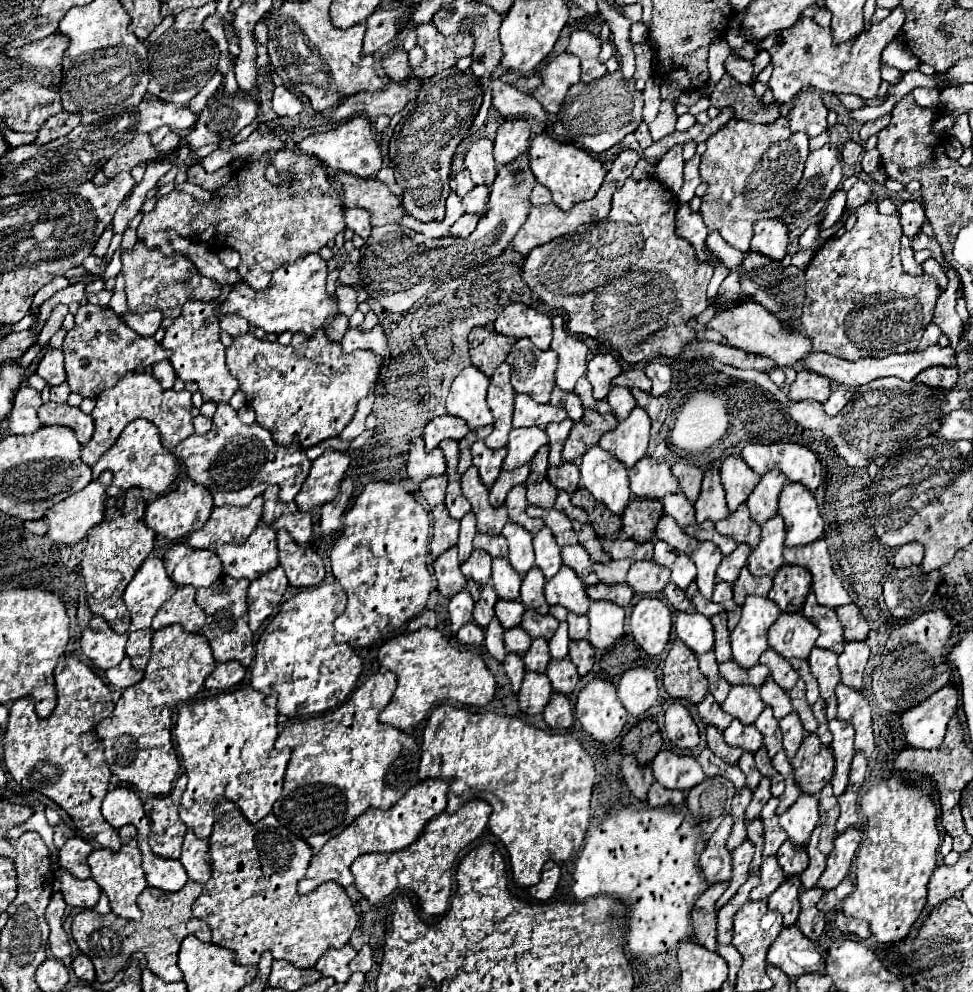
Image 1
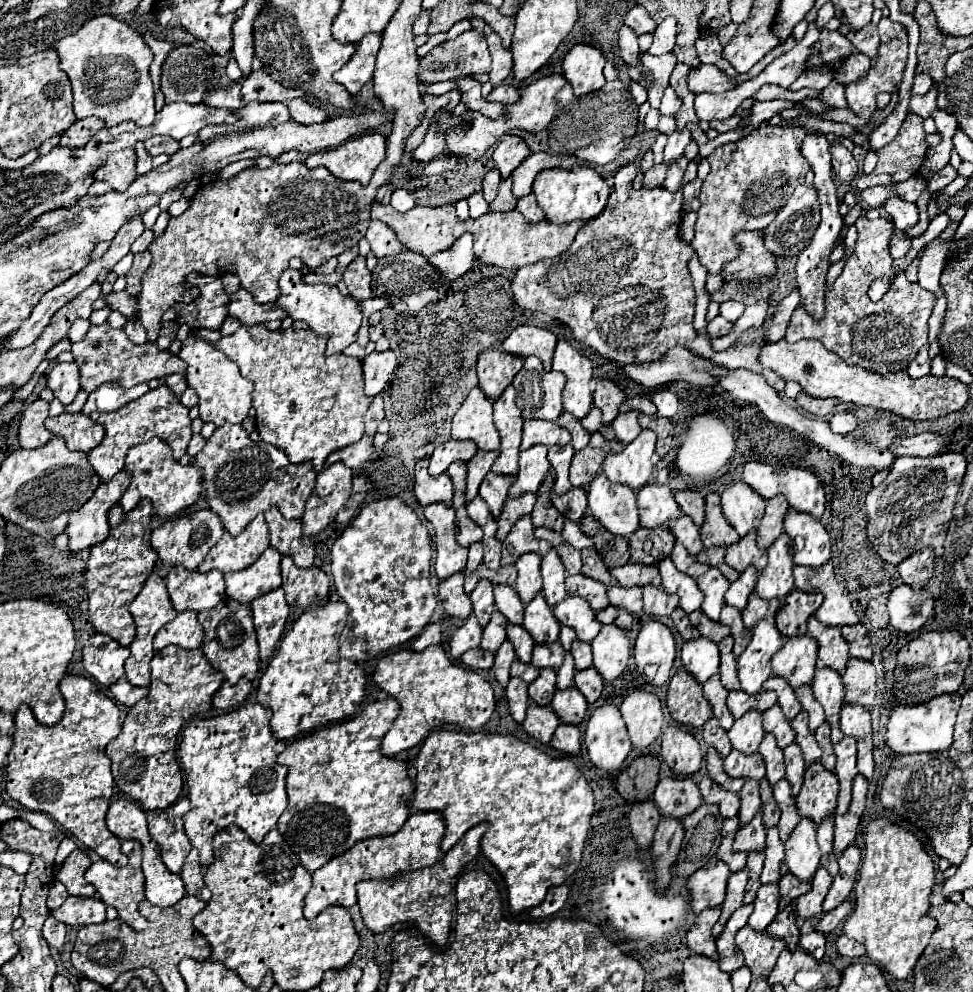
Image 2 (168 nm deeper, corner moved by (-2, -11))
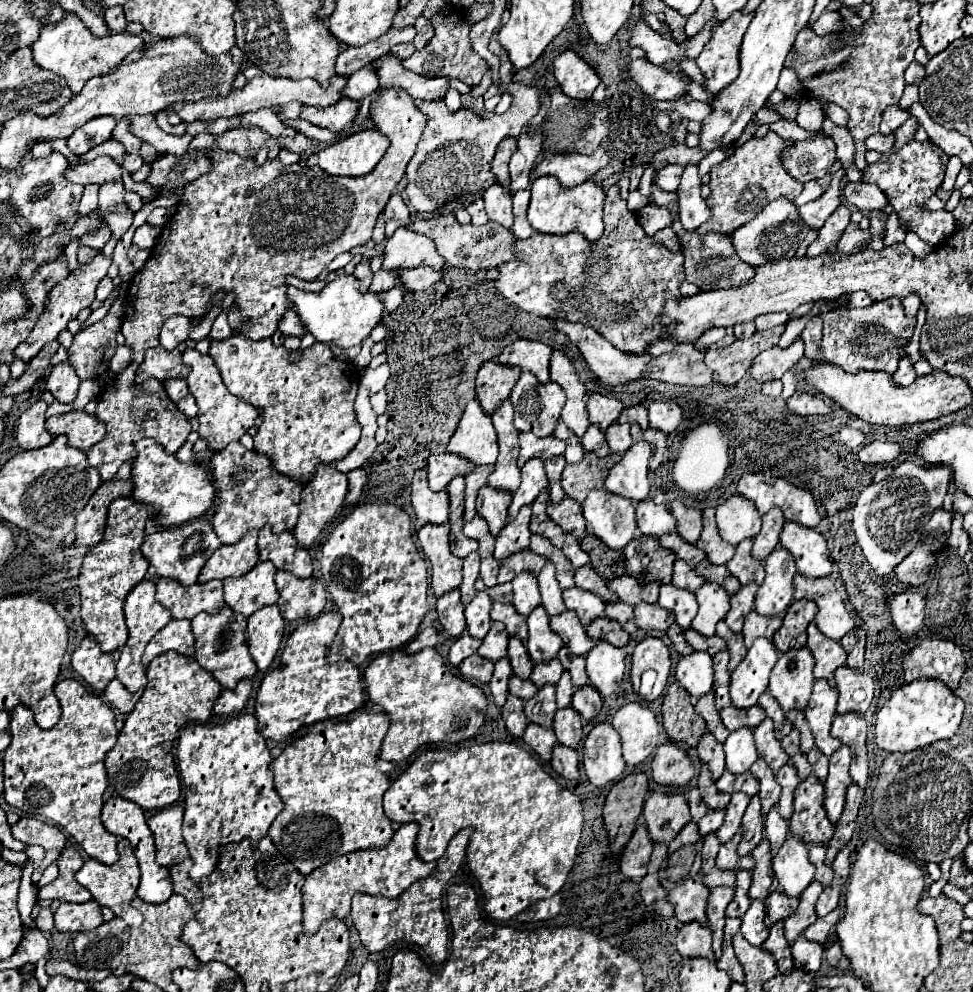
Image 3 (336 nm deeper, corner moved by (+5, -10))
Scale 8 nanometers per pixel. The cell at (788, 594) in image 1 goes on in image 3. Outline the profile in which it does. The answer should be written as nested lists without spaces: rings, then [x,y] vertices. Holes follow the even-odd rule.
[[[807,599],[793,601],[785,611],[781,629],[773,635],[775,647],[783,653],[791,649],[791,643],[793,647],[805,647],[805,641],[807,641],[805,629],[815,619],[815,613],[817,613],[817,605],[813,601],[807,601]]]

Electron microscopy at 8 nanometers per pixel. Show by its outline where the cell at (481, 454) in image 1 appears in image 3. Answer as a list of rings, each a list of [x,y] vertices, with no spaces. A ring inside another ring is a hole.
[[[483,485],[477,495],[477,513],[489,523],[489,533],[497,535],[507,523],[507,507],[511,503],[511,493]]]

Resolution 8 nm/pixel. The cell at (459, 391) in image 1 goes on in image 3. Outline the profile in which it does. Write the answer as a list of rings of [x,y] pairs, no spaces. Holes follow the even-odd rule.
[[[477,399],[467,403],[447,451],[473,461],[475,465],[497,461],[497,435],[491,417],[481,409]]]

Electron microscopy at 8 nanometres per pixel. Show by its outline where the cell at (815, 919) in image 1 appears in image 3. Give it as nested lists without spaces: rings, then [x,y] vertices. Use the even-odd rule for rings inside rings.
[[[799,935],[791,949],[793,949],[793,961],[795,961],[797,969],[803,969],[807,973],[815,973],[819,969],[823,945],[807,941],[803,935]]]

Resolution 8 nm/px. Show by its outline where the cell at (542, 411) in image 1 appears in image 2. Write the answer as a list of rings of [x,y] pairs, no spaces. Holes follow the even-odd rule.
[[[526,420],[524,422],[524,436],[520,450],[528,450],[530,446],[544,444],[544,446],[566,446],[570,444],[570,432],[560,428],[556,422],[546,420]]]

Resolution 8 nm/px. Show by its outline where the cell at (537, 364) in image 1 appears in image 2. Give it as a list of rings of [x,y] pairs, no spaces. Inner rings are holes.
[[[526,358],[524,368],[512,382],[516,388],[516,406],[522,410],[522,418],[556,422],[562,414],[564,384],[566,378],[562,372],[544,372],[538,358]]]

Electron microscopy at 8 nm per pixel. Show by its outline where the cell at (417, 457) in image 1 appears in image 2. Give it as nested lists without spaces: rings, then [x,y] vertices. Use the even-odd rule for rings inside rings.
[[[420,460],[416,464],[416,484],[414,494],[422,506],[430,506],[434,502],[442,502],[446,506],[452,506],[452,482],[448,474],[442,474],[438,478],[428,474],[428,460]]]

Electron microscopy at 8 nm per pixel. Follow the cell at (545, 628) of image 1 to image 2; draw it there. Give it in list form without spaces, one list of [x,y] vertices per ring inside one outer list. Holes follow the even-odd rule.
[[[560,642],[554,644],[536,644],[534,652],[532,652],[532,664],[536,668],[552,668],[558,670],[558,666],[562,666],[564,662],[564,650],[560,646]]]

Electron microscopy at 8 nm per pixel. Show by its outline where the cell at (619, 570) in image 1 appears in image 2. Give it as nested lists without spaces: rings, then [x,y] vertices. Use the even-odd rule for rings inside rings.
[[[608,586],[610,604],[626,608],[630,614],[642,614],[642,588],[622,588],[622,586]]]

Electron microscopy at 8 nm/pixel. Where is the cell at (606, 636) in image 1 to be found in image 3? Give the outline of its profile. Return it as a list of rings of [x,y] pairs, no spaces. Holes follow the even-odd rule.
[[[597,641],[595,647],[587,653],[587,677],[589,683],[609,697],[617,691],[625,673],[625,653],[619,647],[613,647],[609,641]]]

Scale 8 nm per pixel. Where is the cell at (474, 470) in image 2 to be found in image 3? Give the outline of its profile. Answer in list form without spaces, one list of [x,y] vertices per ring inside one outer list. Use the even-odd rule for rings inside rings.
[[[477,465],[475,471],[467,473],[465,475],[465,521],[469,521],[469,517],[475,517],[475,497],[477,497],[477,491],[481,489],[483,483],[487,483],[487,477],[491,473],[493,465]]]

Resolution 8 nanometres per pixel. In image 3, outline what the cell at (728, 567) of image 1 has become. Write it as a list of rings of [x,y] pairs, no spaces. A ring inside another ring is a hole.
[[[747,583],[747,585],[743,585],[735,595],[729,597],[731,607],[729,607],[727,615],[725,615],[725,621],[727,621],[727,625],[731,627],[731,631],[741,631],[745,615],[753,609],[755,589],[757,589],[755,583]]]

